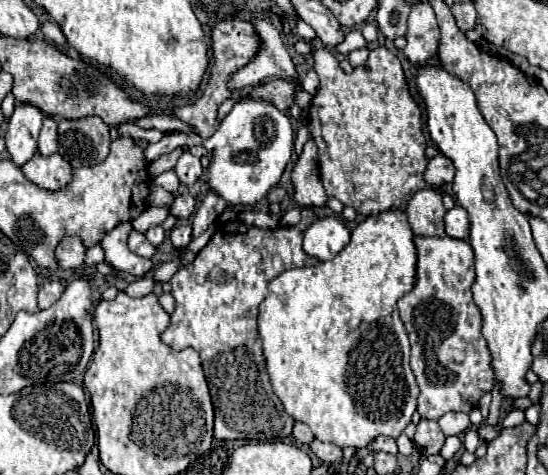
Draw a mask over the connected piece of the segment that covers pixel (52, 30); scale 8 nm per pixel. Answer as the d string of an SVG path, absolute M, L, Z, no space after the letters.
M45 22L45 24L43 24L43 34L45 34L53 44L57 44L57 46L65 44L65 36L63 36L61 28L59 28L57 24L53 24L53 22Z

